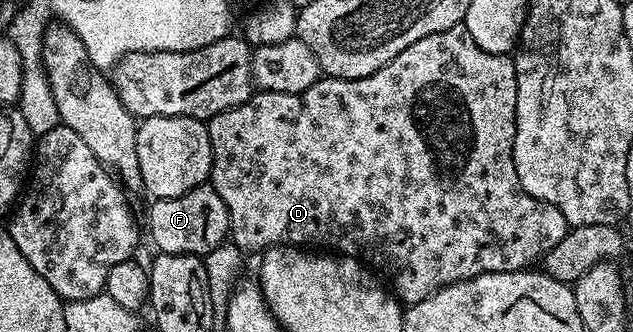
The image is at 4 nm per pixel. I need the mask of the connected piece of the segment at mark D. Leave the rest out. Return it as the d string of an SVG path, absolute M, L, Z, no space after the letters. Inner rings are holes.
M465 26L440 30L436 34L428 34L428 38L420 38L420 42L412 42L412 46L400 50L400 54L396 54L396 58L392 58L387 64L380 66L380 70L376 70L364 78L356 78L355 80L319 78L312 86L308 86L308 90L297 92L296 94L255 91L250 99L244 101L240 106L229 108L212 117L208 121L208 127L210 130L210 141L212 142L212 170L210 171L209 183L216 190L216 194L220 194L220 198L224 198L224 206L228 210L228 218L230 219L228 236L242 253L250 254L250 252L255 252L255 254L261 254L267 248L276 244L289 244L291 246L318 246L314 244L327 244L330 247L327 249L333 250L335 253L344 256L353 256L361 260L363 264L369 266L375 273L381 274L384 280L384 275L386 275L387 281L385 280L385 283L392 289L393 295L397 296L399 301L406 306L428 298L433 292L440 291L445 284L455 284L461 280L476 278L480 274L488 274L489 272L520 272L529 269L531 266L537 265L534 264L537 260L539 263L539 261L545 258L548 250L552 250L552 246L556 246L556 242L560 242L560 238L564 238L564 234L568 231L564 214L560 214L560 210L556 210L556 206L552 206L540 198L532 198L532 194L528 194L528 190L524 190L524 186L520 186L520 178L516 174L516 166L514 165L516 70L514 69L513 59L509 55L501 56L500 54L492 54L488 50L480 50L480 46L476 46L476 42L472 42L472 34L468 34Z

